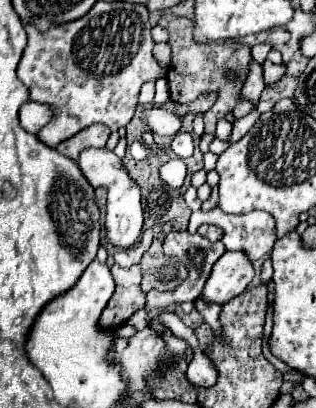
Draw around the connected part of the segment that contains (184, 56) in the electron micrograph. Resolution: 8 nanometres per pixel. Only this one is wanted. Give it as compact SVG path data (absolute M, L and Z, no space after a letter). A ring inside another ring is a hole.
M160 16L158 20L160 26L164 26L170 32L170 48L172 48L172 62L168 66L168 88L170 88L170 100L178 102L178 104L188 104L190 100L198 98L204 92L218 92L218 100L216 104L206 112L204 116L204 124L206 124L206 132L214 134L216 130L216 122L220 118L224 118L228 112L232 112L232 108L238 104L238 94L242 84L246 82L248 76L248 68L250 68L250 48L246 44L238 44L234 40L222 40L222 42L214 42L214 44L196 44L192 38L192 20L182 18L182 16ZM226 72L234 74L234 80L226 78Z

